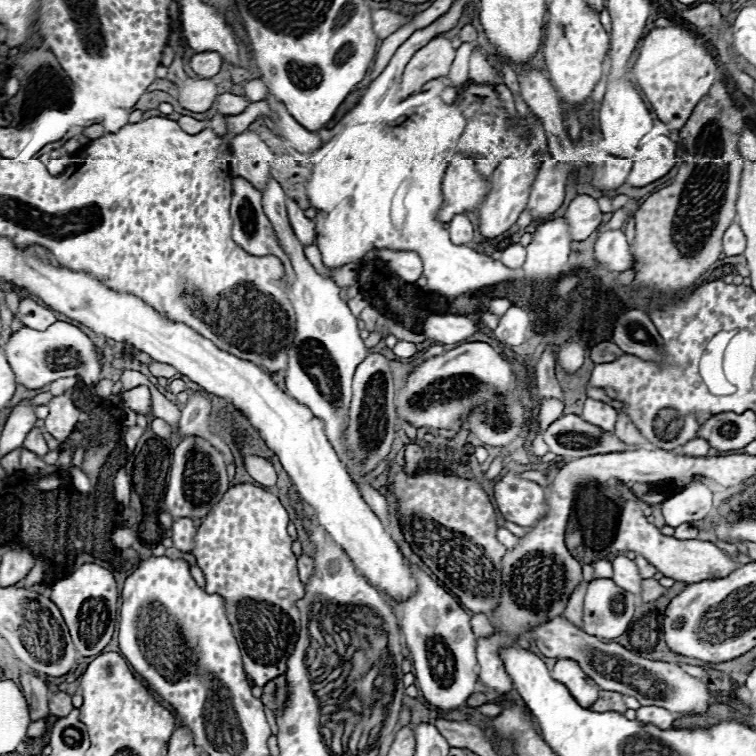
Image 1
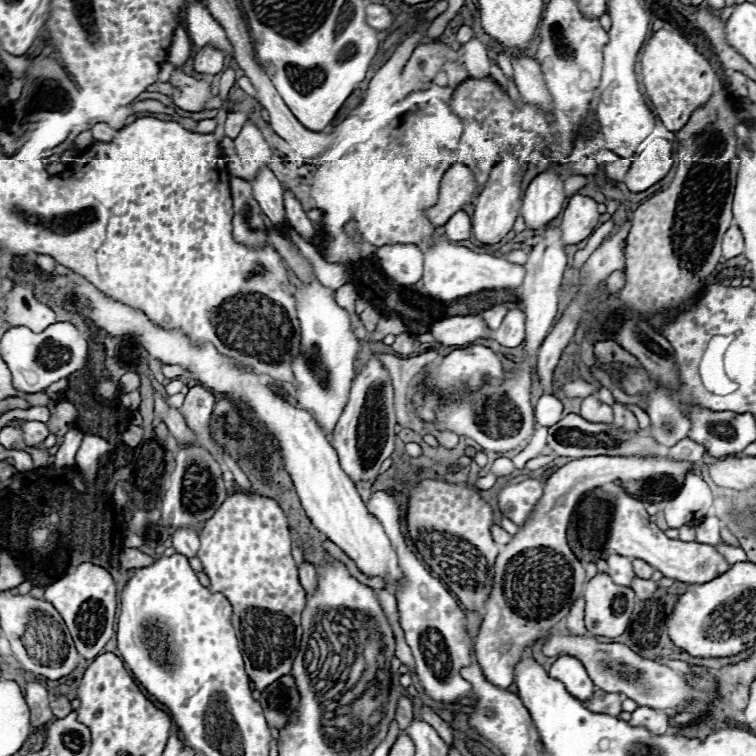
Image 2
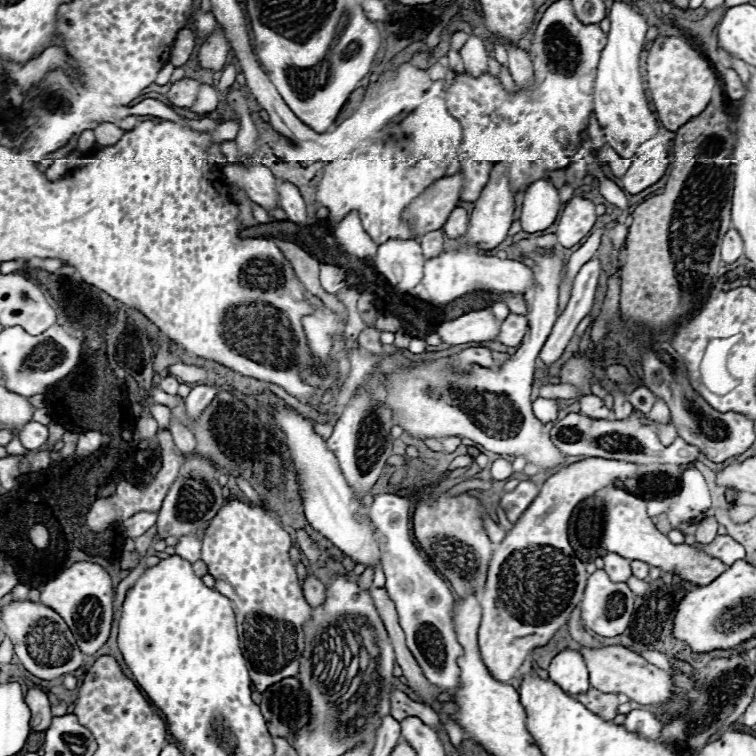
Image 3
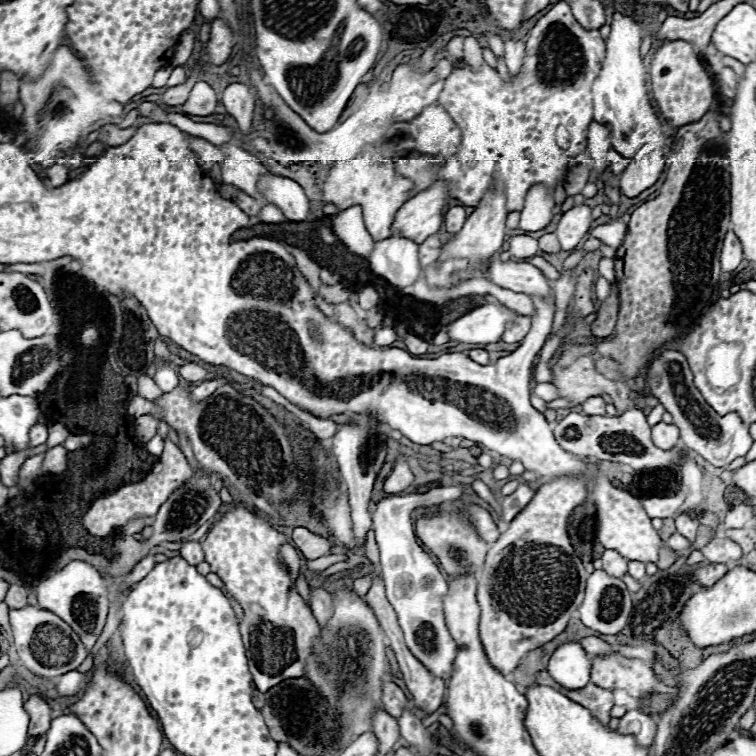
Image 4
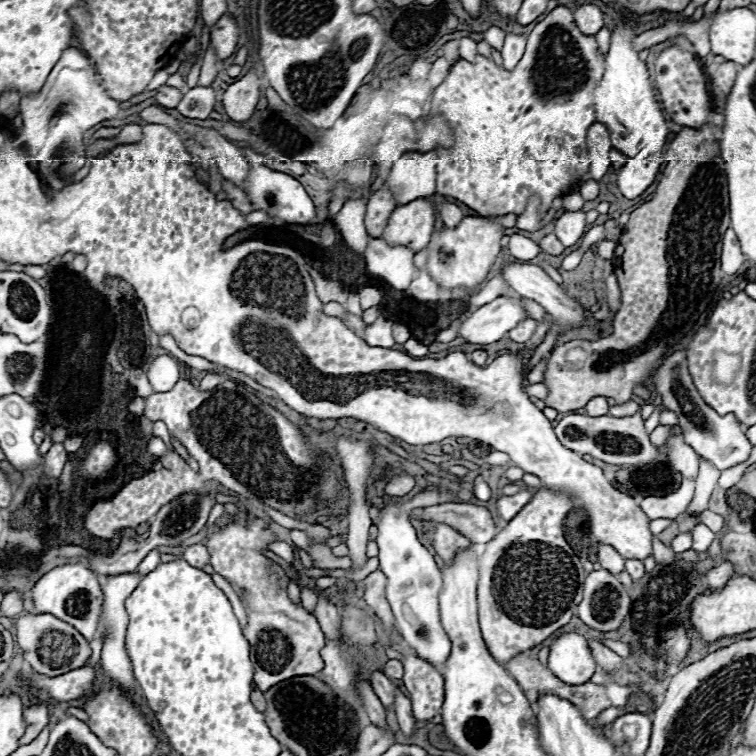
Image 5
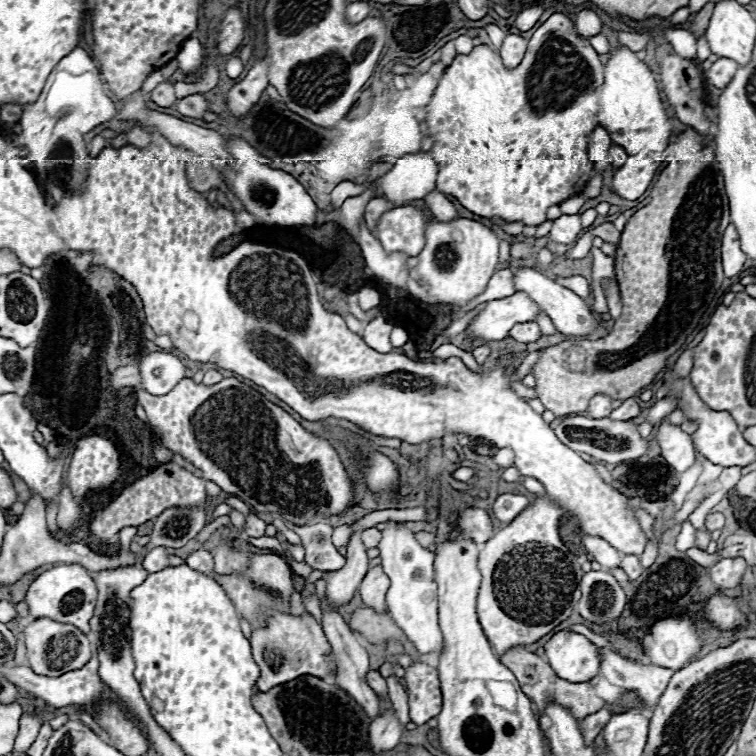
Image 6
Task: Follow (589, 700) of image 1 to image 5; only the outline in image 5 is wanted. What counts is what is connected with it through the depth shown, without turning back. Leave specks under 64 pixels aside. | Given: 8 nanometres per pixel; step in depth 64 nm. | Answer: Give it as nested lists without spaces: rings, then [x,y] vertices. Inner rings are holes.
[[[562,634],[548,648],[548,668],[566,684],[584,684],[596,672],[596,660],[582,634]]]

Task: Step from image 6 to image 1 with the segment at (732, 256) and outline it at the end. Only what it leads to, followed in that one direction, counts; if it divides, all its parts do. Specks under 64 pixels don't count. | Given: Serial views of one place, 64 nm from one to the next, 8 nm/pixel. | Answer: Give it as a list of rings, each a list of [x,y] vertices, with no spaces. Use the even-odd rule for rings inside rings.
[[[732,224],[724,234],[724,254],[726,256],[738,256],[744,252],[744,248],[746,248],[746,238],[744,238],[740,226]]]

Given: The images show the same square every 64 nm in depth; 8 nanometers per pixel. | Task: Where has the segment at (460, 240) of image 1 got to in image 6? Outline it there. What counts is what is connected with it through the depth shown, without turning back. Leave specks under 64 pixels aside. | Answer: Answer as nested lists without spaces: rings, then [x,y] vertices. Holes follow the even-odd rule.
[[[432,190],[428,192],[424,198],[424,208],[436,218],[436,220],[442,220],[442,222],[448,222],[448,220],[454,220],[456,218],[456,208],[454,204],[438,190]]]

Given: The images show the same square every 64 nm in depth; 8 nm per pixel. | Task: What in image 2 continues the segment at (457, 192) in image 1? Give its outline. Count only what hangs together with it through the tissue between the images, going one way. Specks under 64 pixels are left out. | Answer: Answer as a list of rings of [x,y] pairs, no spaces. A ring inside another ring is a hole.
[[[452,164],[440,182],[438,202],[426,208],[426,218],[430,220],[430,224],[434,224],[434,228],[444,226],[454,212],[462,210],[464,204],[474,200],[474,188],[476,182],[472,172],[462,164]]]

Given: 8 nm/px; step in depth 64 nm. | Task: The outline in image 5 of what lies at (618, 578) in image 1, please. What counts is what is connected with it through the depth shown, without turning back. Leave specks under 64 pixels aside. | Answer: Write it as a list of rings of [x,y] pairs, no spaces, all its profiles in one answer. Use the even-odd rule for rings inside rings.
[[[596,542],[596,550],[598,550],[598,562],[602,564],[604,570],[608,570],[612,574],[618,574],[624,570],[624,558],[614,548],[610,548],[608,544]]]

